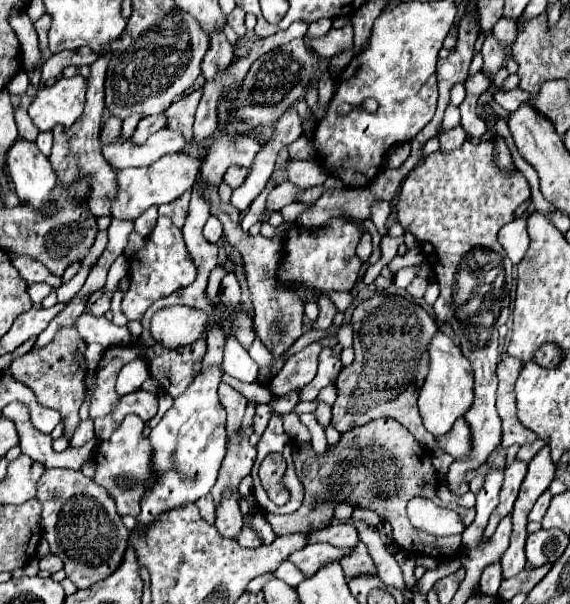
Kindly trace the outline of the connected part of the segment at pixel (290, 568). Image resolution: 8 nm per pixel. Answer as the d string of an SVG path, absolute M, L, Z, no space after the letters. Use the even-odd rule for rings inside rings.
M282 561L282 565L274 571L274 577L282 579L282 581L288 583L290 587L298 587L304 579L308 579L308 577L302 575L302 571L300 571L294 563L290 563L290 561Z

